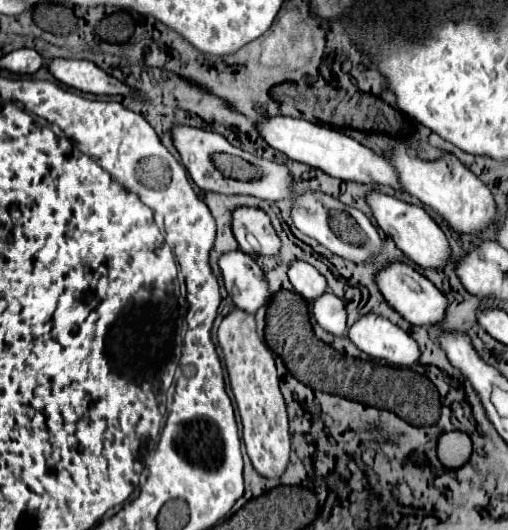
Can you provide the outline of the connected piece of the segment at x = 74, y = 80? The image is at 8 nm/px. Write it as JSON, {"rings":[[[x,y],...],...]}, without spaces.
{"rings":[[[52,59],[48,71],[64,85],[96,95],[126,95],[126,85],[104,73],[92,61]]]}

